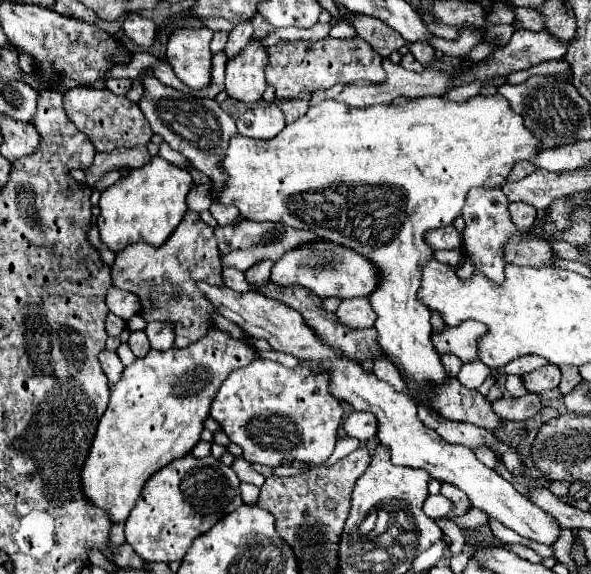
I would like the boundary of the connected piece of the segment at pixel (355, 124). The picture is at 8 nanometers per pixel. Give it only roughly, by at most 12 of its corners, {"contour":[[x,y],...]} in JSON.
{"contour":[[500,93],[326,99],[232,137],[220,203],[378,267],[378,343],[448,377],[426,233],[542,141]]}

